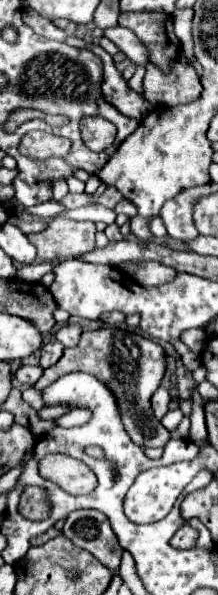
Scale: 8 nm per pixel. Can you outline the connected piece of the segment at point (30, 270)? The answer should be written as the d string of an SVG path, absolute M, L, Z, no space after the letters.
M32 263L32 265L24 265L24 267L18 269L16 277L18 277L20 281L26 281L26 283L36 283L36 281L40 281L42 275L50 273L52 265L54 265L54 263Z

